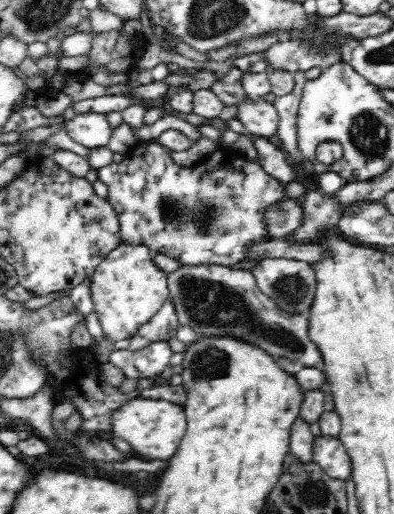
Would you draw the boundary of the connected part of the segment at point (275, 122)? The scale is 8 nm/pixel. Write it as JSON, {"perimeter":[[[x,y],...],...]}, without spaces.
{"perimeter":[[[260,98],[245,100],[236,107],[236,118],[250,133],[275,139],[279,126],[279,115],[272,103]]]}

